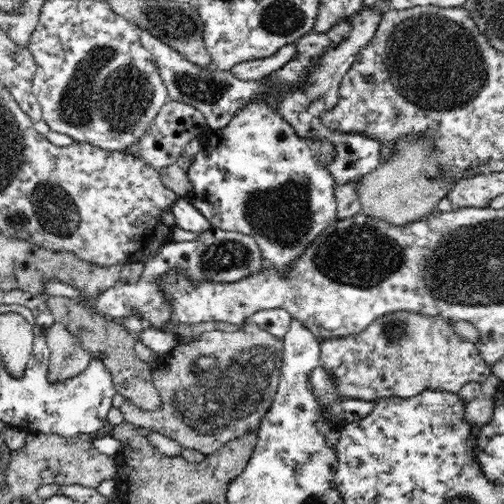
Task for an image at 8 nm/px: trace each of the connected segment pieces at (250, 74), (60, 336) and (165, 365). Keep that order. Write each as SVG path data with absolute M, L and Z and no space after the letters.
M294 43L282 46L276 54L268 58L258 58L258 60L249 60L240 62L231 68L231 73L240 80L262 80L270 76L272 72L280 70L286 62L296 56L296 45Z
M53 323L46 330L46 340L50 348L47 380L52 384L79 376L93 360L76 336L62 324Z
M255 323L244 324L237 332L220 332L211 331L203 333L198 337L194 337L190 343L180 343L168 354L161 357L160 361L153 367L152 381L155 387L158 389L161 399L160 408L148 412L148 410L142 410L138 408L131 400L126 400L118 409L122 413L124 420L132 423L136 427L146 428L151 432L162 434L174 443L177 443L182 449L194 449L200 451L204 455L210 455L216 453L220 448L225 447L227 443L232 440L238 439L240 436L250 433L258 433L261 427L261 422L266 412L269 411L270 406L274 402L276 392L278 392L278 384L282 379L282 358L283 358L283 343L281 339L274 337L272 334L260 329Z

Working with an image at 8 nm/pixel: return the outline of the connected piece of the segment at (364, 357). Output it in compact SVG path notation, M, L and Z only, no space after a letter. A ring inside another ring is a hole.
M399 311L374 320L359 334L326 339L320 344L320 364L332 380L335 396L341 399L372 402L386 397L410 398L426 389L458 393L468 382L486 382L491 376L491 367L486 365L474 343L467 342L454 333L451 321L420 313Z

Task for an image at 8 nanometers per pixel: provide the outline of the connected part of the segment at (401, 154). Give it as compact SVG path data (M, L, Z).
M418 138L416 142L398 142L396 152L386 164L379 164L372 172L362 176L355 185L355 192L364 215L395 227L405 227L437 210L439 200L447 196L453 184L440 178L437 155L428 146L426 138Z

